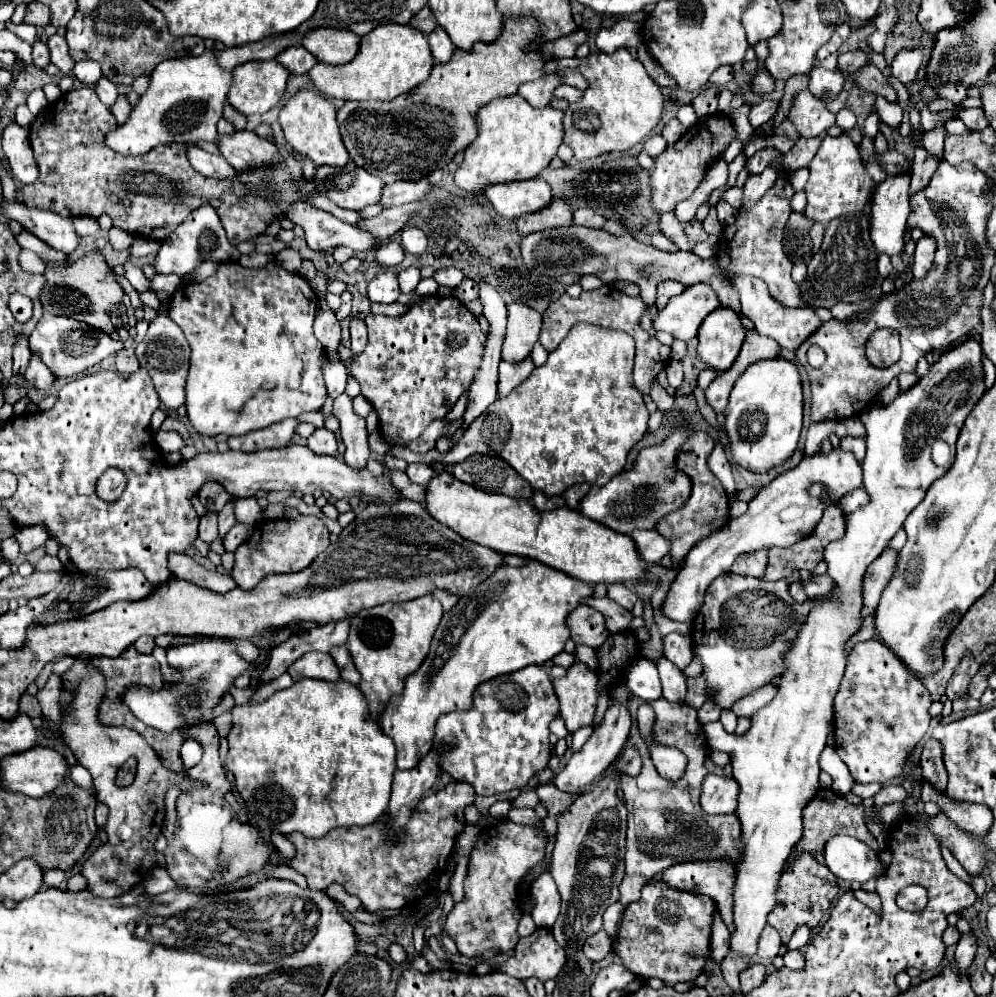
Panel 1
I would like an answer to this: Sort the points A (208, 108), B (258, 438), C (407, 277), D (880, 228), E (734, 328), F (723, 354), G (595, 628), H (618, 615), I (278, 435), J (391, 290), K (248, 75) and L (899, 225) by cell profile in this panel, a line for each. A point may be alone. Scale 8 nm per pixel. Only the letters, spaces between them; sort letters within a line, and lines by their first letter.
A
B I
C
D L
E F
G
H
J
K

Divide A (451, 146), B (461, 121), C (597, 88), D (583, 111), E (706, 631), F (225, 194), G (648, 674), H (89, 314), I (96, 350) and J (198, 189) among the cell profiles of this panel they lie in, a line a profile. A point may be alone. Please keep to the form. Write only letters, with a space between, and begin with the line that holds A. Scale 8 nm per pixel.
A B
C D
E
F J
G
H
I

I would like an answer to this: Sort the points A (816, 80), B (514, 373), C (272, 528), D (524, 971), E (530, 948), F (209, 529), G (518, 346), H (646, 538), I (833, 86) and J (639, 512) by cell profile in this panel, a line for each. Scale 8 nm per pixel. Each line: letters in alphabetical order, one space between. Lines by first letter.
A I
B
C
D E
F
G
H
J

